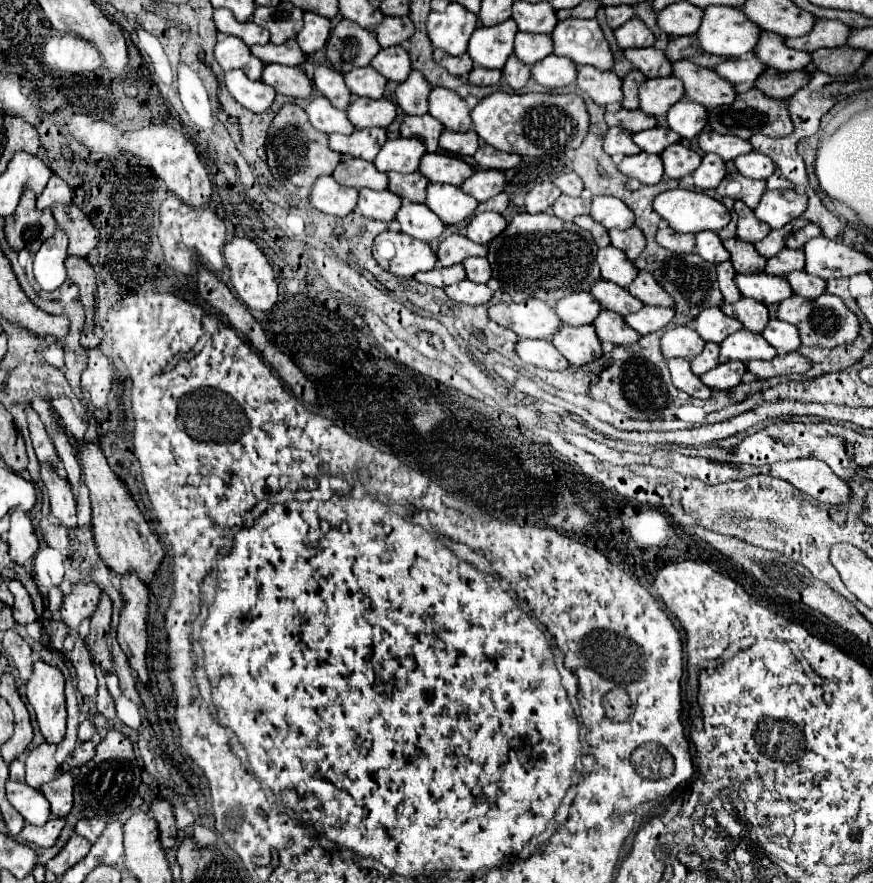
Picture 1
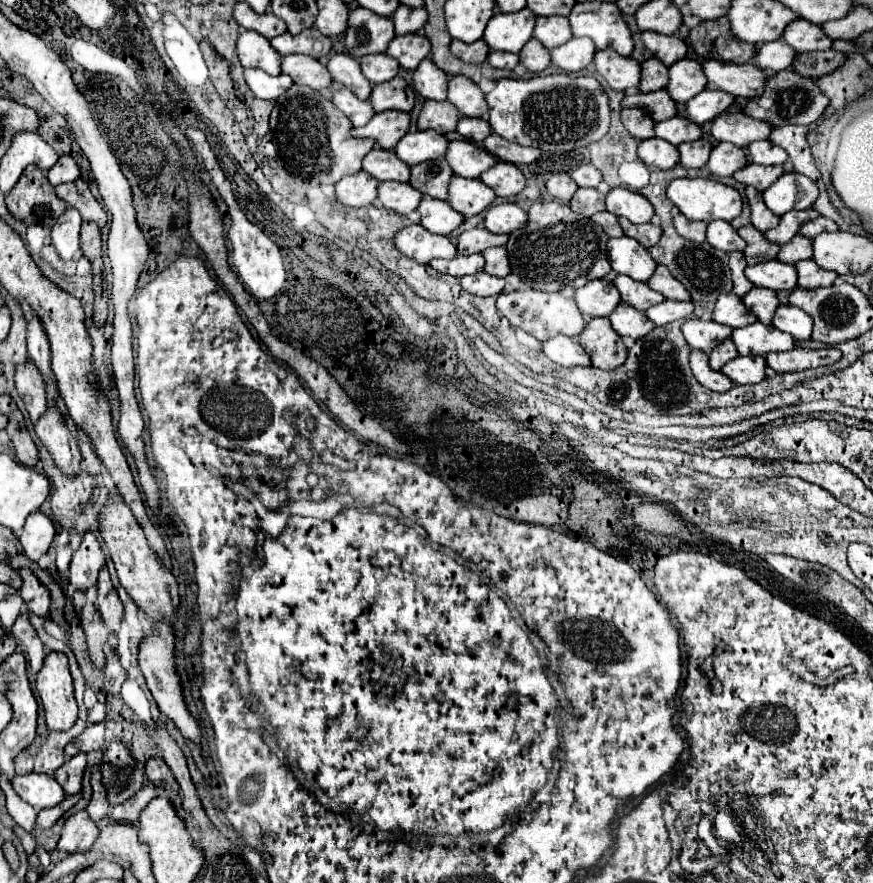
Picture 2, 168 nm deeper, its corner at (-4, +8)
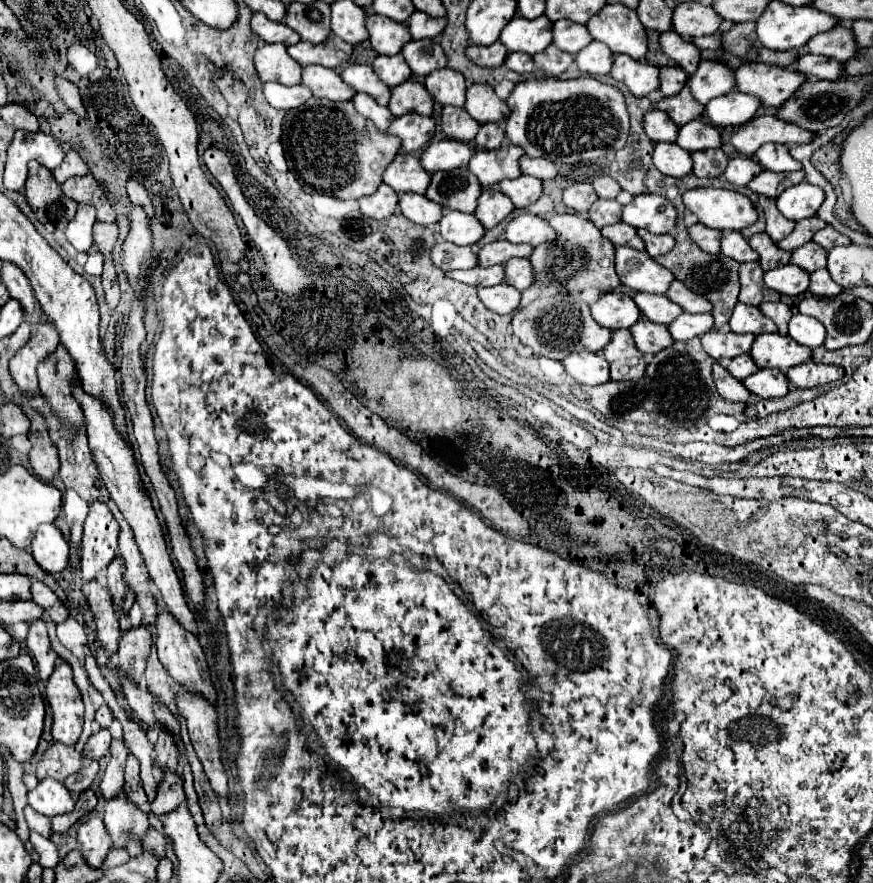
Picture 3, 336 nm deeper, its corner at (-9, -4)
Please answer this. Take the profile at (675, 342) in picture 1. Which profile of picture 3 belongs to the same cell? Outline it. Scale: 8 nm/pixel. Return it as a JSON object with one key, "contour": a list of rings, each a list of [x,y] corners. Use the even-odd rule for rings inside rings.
{"contour":[[[711,330],[703,336],[699,336],[699,340],[701,340],[703,350],[711,358],[721,360],[721,358],[735,358],[735,356],[749,352],[755,336],[753,334],[733,334],[733,332],[723,334],[723,332]]]}

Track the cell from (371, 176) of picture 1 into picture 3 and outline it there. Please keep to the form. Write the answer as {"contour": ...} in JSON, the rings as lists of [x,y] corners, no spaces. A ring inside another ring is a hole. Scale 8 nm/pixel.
{"contour":[[[399,154],[383,172],[383,182],[391,186],[397,194],[415,192],[425,194],[431,176],[419,164],[419,156],[415,154]]]}

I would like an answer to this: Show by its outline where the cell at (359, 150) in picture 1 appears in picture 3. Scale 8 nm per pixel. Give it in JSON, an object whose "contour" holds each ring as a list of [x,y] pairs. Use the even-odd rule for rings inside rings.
{"contour":[[[407,114],[395,118],[387,128],[387,134],[397,136],[401,140],[401,152],[411,154],[421,150],[429,142],[429,138],[433,138],[435,122],[429,116]]]}

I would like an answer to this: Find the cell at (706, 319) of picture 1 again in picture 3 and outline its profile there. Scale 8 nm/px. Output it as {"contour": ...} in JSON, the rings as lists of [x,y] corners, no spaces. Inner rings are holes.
{"contour":[[[737,304],[733,308],[731,320],[729,320],[731,332],[735,334],[763,334],[763,332],[775,332],[775,324],[761,314],[759,308],[755,306],[745,306],[745,304]]]}

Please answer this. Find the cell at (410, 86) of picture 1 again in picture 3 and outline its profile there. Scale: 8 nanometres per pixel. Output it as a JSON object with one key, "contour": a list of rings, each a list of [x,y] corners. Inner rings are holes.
{"contour":[[[451,68],[433,70],[425,78],[425,88],[441,106],[463,106],[465,104],[465,78]]]}

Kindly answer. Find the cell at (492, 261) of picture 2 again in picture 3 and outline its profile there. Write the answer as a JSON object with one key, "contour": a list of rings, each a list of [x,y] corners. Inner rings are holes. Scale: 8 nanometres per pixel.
{"contour":[[[511,258],[505,266],[505,282],[517,290],[525,290],[533,284],[533,268],[527,258]]]}

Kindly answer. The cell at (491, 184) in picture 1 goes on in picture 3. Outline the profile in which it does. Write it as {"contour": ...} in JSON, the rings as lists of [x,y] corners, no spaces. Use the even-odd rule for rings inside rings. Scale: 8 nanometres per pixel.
{"contour":[[[519,176],[515,180],[499,182],[499,188],[505,196],[511,198],[515,208],[525,208],[541,196],[541,180],[533,176]]]}

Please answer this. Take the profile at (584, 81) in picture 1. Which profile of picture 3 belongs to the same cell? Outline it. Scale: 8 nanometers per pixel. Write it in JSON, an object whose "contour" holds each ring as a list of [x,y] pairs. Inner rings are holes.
{"contour":[[[615,56],[611,76],[623,82],[631,94],[647,96],[659,88],[659,68],[647,64],[645,60],[633,60],[629,56]]]}

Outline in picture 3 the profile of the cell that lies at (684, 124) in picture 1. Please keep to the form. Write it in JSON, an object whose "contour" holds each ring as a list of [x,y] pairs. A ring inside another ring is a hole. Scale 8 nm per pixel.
{"contour":[[[731,90],[729,94],[723,94],[715,100],[711,100],[705,106],[705,114],[711,126],[741,126],[747,120],[751,120],[759,108],[759,100],[753,96],[747,96],[743,92]]]}

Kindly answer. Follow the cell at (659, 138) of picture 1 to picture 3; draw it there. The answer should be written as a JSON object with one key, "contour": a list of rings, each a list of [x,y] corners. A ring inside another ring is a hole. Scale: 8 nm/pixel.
{"contour":[[[693,120],[693,122],[679,128],[675,144],[679,144],[687,152],[695,152],[695,150],[719,148],[721,138],[719,138],[717,128],[701,122],[701,120]]]}

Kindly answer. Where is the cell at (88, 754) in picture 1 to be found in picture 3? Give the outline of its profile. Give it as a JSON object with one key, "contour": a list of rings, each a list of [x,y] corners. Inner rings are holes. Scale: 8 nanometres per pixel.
{"contour":[[[99,730],[97,734],[93,734],[87,740],[87,746],[85,746],[83,752],[89,760],[99,760],[105,754],[109,754],[109,746],[111,746],[111,732],[109,730]]]}

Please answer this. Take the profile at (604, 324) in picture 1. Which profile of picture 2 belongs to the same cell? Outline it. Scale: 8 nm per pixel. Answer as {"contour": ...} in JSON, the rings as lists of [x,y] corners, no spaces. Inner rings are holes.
{"contour":[[[620,304],[618,310],[610,314],[612,328],[620,336],[630,336],[630,338],[644,338],[648,332],[656,328],[654,322],[648,320],[648,316],[640,310],[634,310],[630,304]]]}

